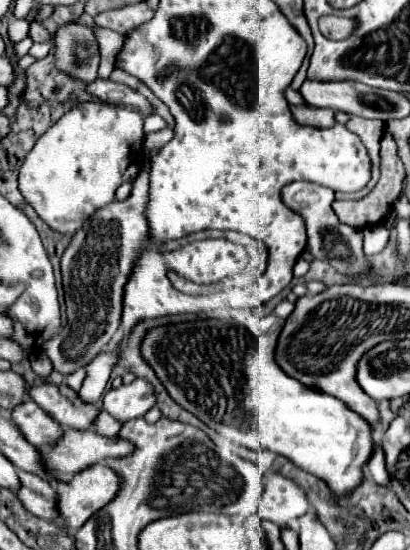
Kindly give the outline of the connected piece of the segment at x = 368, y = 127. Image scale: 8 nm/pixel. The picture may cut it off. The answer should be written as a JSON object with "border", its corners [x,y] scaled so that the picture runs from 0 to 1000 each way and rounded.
{"border":[[[856,213],[851,220],[846,220],[846,231],[866,242],[866,245],[876,245],[876,253],[885,256],[885,264],[895,267],[895,278],[900,278],[900,285],[905,285],[905,296],[910,296],[910,311],[905,311],[905,329],[895,333],[895,340],[890,344],[880,344],[880,347],[871,347],[871,351],[861,351],[861,355],[827,355],[822,362],[880,362],[880,358],[890,358],[905,344],[910,344],[910,336],[920,333],[920,322],[924,322],[924,304],[927,304],[927,255],[929,245],[934,245],[934,220],[920,220],[920,216],[885,216],[885,213]]]}

